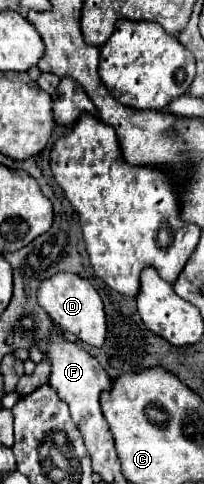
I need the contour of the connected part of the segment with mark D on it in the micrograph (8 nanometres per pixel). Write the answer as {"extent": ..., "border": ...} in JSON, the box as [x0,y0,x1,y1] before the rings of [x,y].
{"extent":[37,272,107,346],"border":[[[57,272],[57,276],[47,278],[41,282],[41,288],[37,290],[39,304],[45,308],[45,312],[51,316],[51,320],[65,332],[73,332],[79,340],[91,344],[91,346],[103,346],[105,334],[107,334],[107,322],[105,322],[105,310],[99,292],[91,286],[89,280],[69,274],[69,272]]]}

